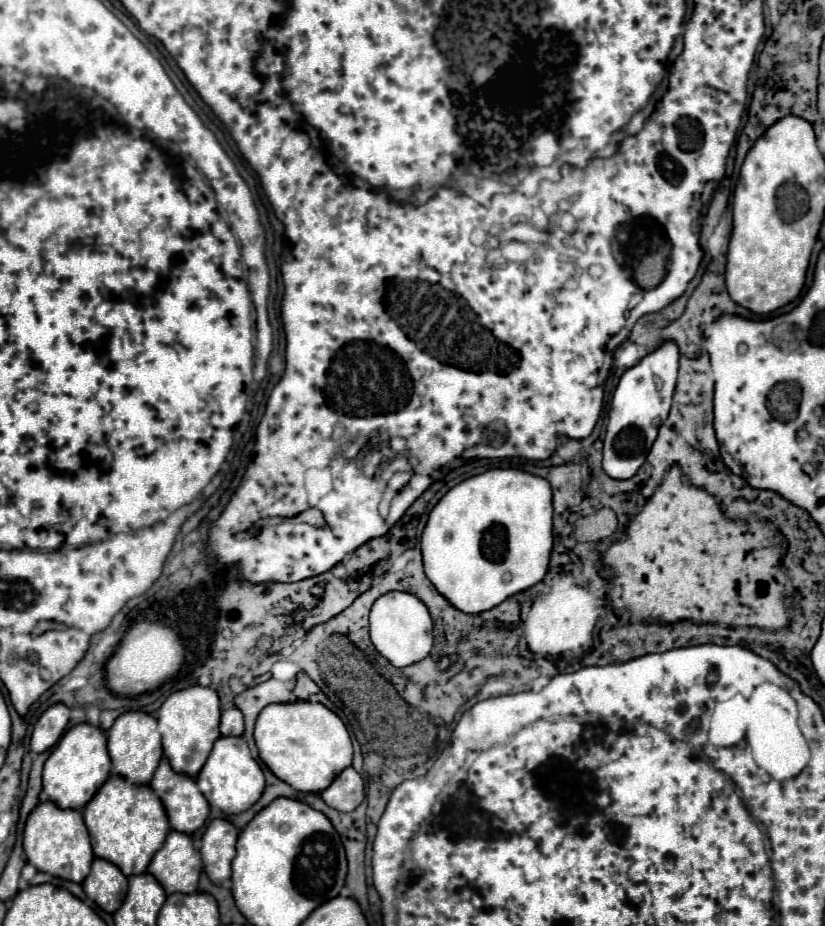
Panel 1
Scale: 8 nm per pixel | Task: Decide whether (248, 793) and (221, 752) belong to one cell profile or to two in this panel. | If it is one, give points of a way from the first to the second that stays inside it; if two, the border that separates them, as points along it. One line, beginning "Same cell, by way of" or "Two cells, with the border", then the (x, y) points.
Same cell, by way of (223, 750)

